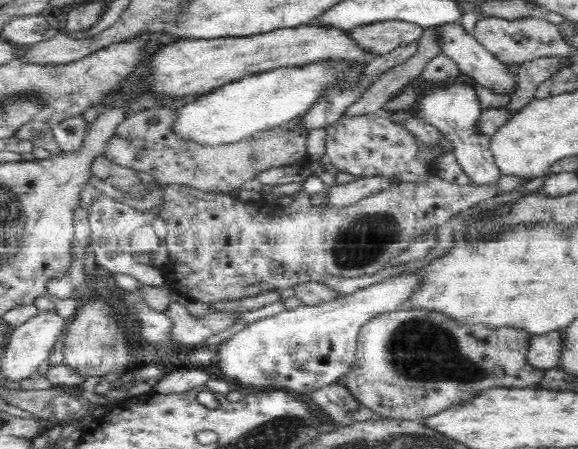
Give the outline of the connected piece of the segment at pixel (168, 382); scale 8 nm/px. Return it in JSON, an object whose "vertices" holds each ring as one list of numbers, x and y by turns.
{"vertices":[[185,367,173,373,164,373,153,391,162,395,186,393,209,380,208,373,197,367]]}

